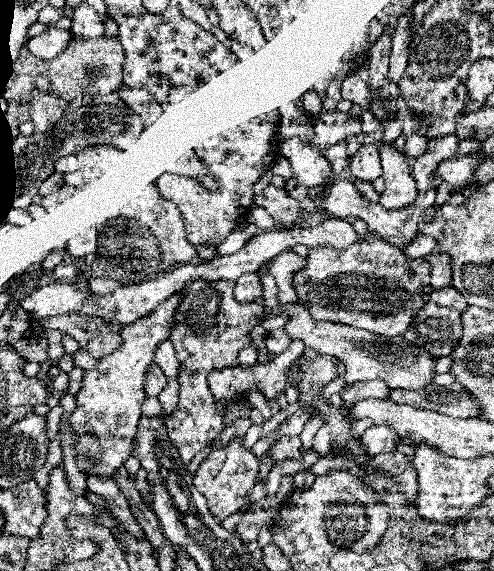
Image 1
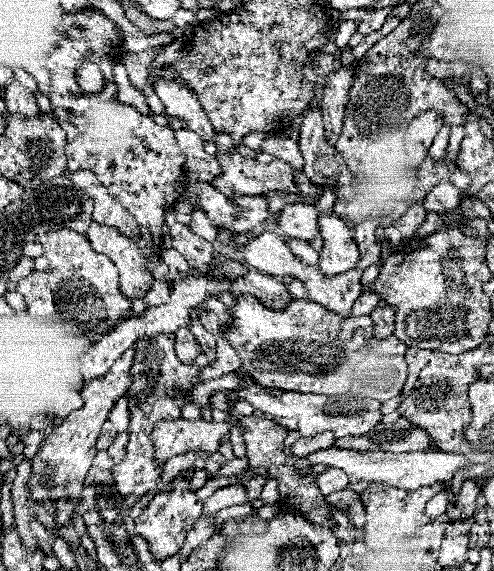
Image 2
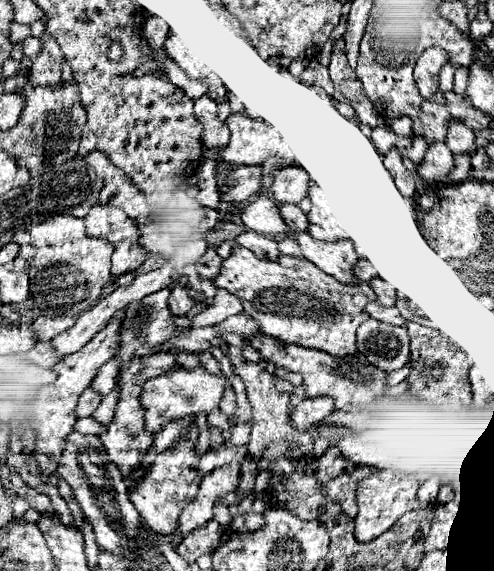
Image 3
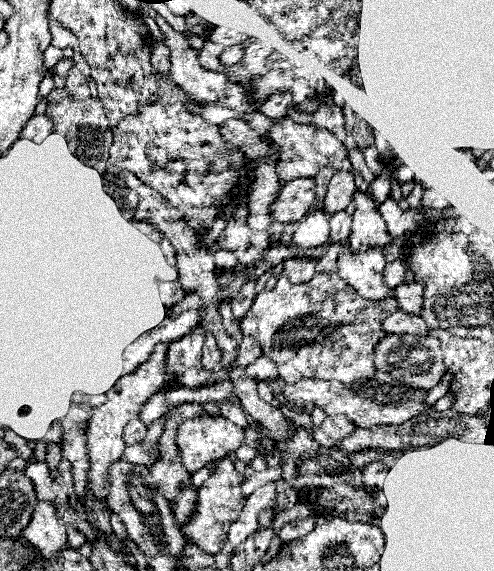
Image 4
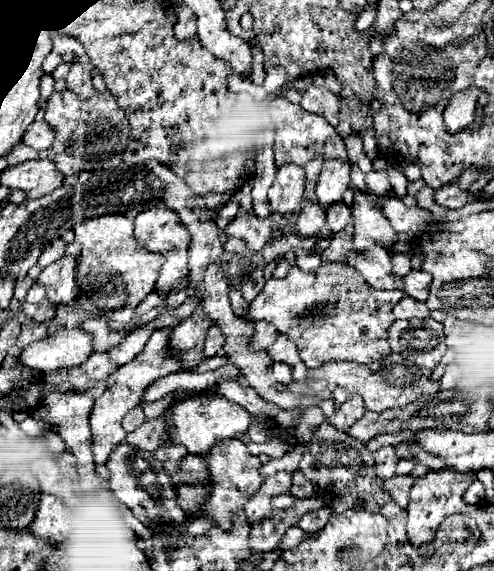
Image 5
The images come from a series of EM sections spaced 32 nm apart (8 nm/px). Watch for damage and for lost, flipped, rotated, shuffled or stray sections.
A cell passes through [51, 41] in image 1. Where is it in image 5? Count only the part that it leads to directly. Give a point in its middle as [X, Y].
[38, 136]

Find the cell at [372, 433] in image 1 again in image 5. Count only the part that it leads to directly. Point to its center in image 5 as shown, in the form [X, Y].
[386, 460]

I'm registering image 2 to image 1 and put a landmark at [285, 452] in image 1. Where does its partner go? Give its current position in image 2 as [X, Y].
[231, 498]

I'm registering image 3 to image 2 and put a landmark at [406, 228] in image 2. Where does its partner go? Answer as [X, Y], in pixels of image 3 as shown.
[433, 167]

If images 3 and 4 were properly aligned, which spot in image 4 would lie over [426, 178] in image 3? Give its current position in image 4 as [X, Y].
[418, 215]

